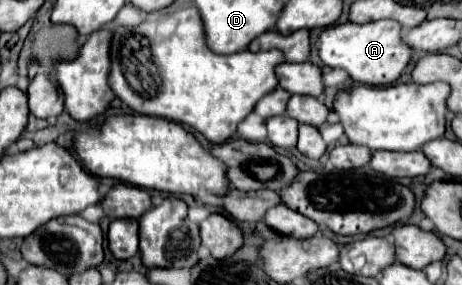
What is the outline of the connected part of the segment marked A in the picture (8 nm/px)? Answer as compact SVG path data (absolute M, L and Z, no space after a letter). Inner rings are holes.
M393 19L373 21L365 25L343 23L327 27L319 37L319 57L329 67L345 69L355 83L391 85L395 83L411 61L411 47L401 37L401 25Z

